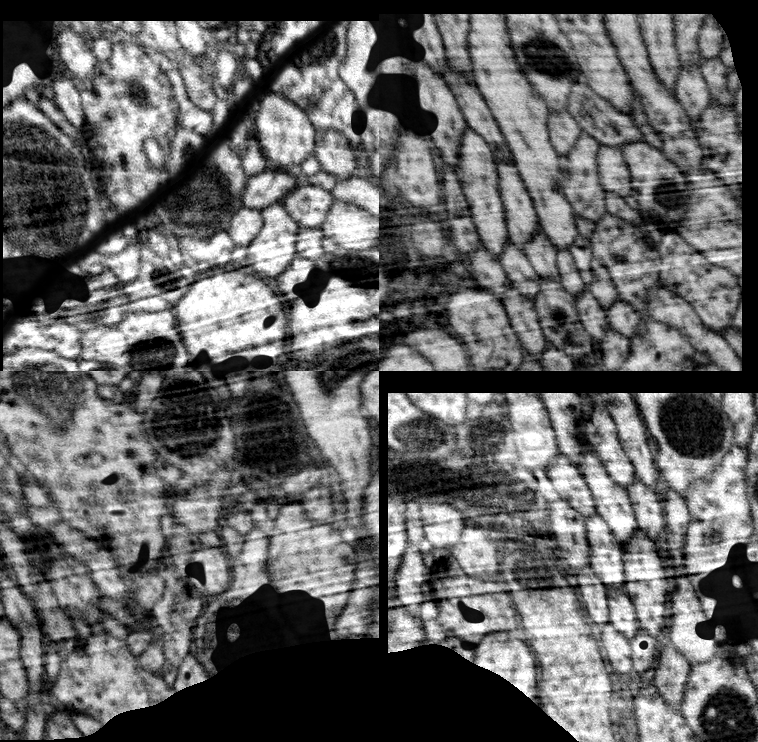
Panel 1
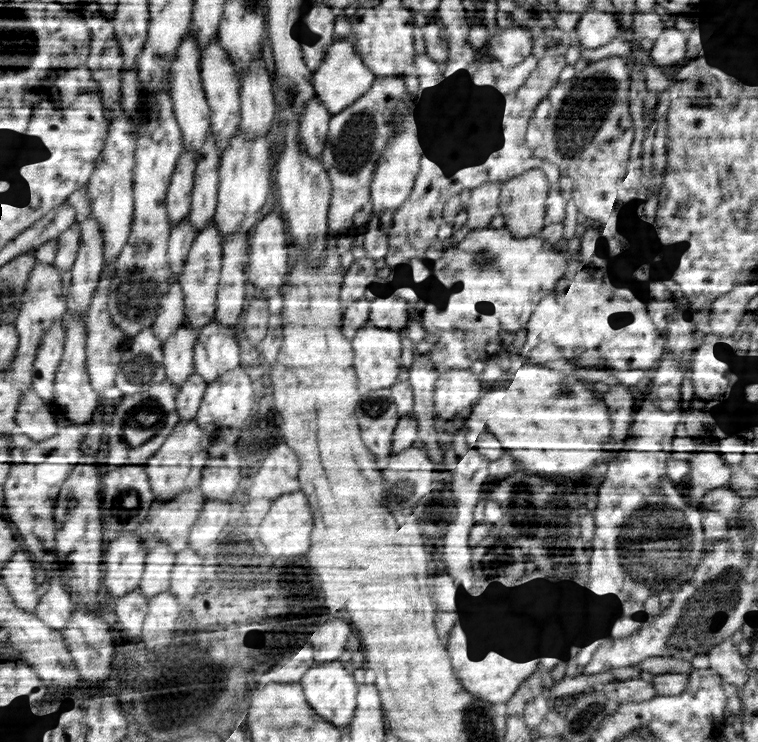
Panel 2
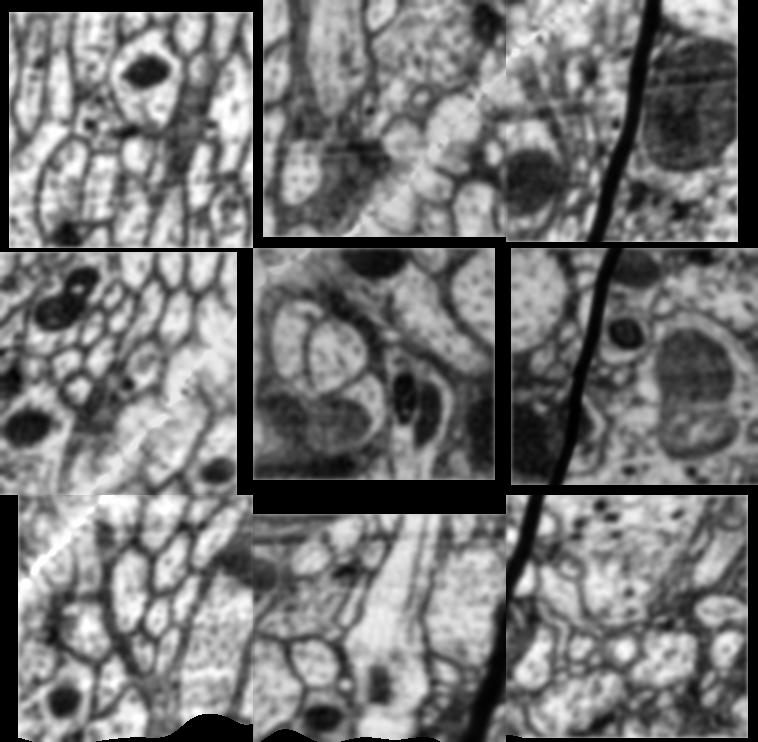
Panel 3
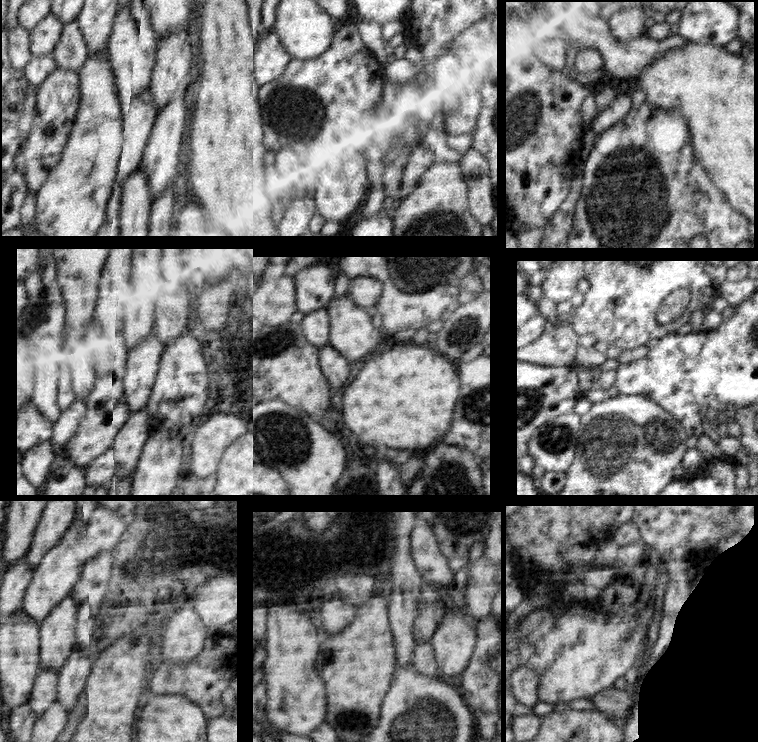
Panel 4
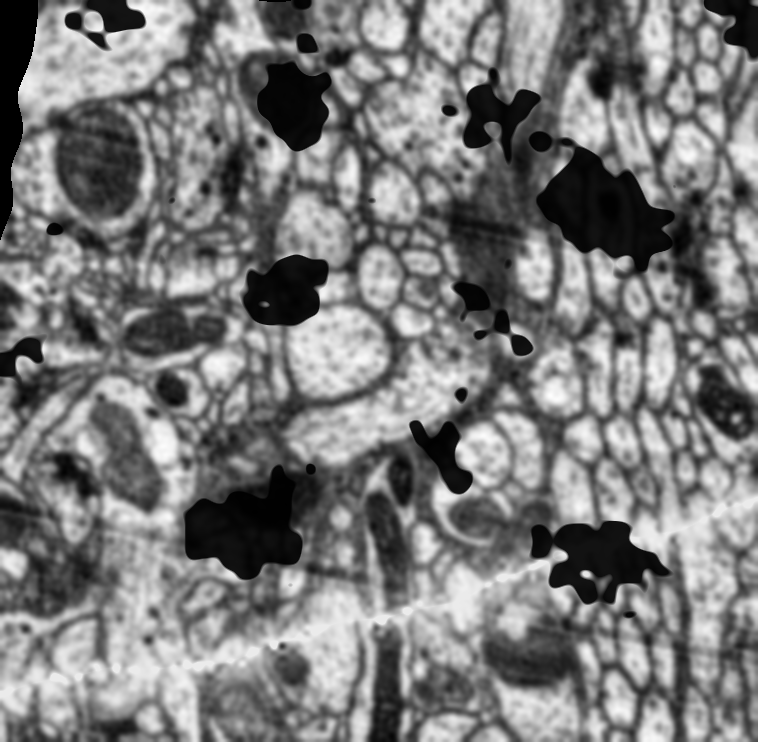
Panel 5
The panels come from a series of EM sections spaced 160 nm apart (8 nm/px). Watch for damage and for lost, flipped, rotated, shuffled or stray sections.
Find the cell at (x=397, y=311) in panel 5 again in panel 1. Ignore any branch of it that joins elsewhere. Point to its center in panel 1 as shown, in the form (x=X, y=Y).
(x=298, y=275)

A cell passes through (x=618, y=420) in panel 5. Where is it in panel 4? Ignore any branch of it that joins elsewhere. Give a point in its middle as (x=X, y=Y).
(x=141, y=313)

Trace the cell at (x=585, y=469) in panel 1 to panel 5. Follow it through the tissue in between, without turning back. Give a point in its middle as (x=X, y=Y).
(x=632, y=658)

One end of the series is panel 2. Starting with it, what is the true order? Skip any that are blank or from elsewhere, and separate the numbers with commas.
2, 4, 1, 3, 5

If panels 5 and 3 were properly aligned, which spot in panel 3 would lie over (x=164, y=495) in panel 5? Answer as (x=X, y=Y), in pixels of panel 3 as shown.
(x=653, y=445)

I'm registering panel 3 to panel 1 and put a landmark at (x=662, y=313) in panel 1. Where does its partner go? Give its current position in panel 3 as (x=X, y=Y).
(x=36, y=339)

